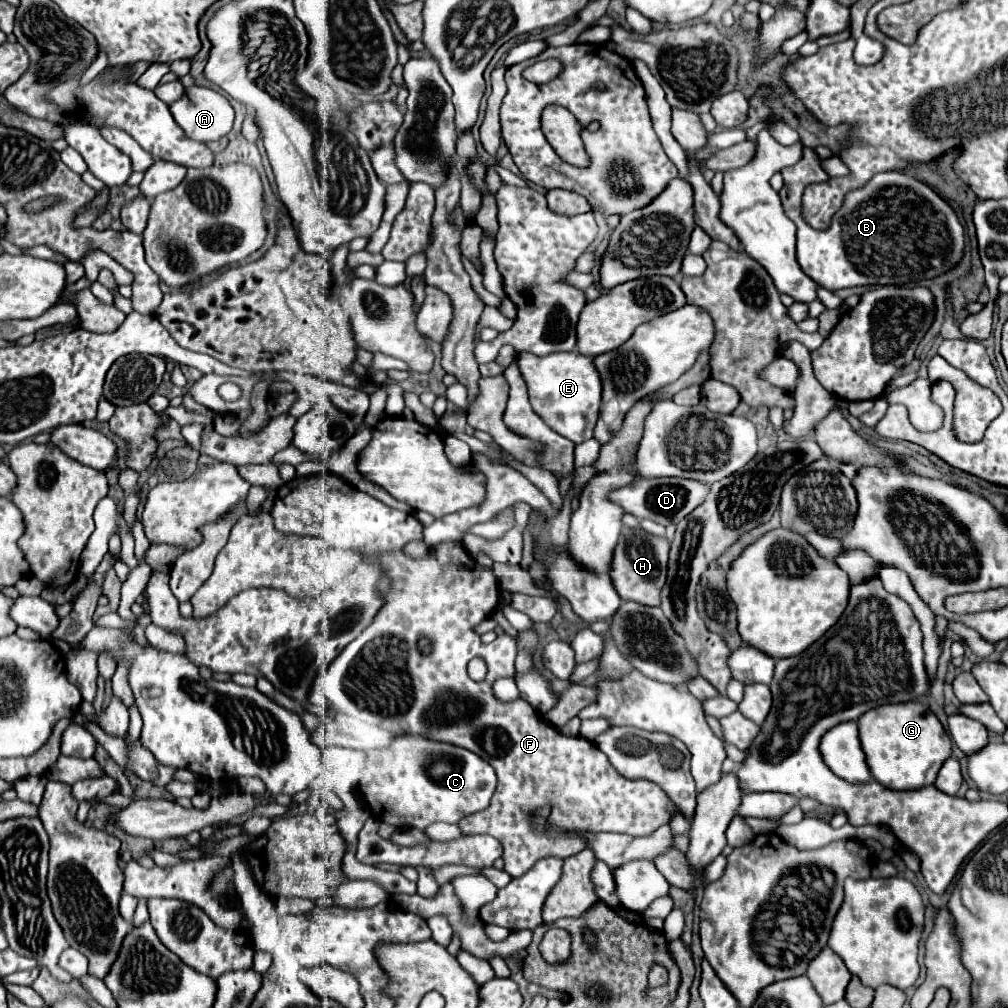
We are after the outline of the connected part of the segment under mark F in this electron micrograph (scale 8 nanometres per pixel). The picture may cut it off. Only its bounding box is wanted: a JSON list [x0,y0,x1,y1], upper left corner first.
[309,540,677,878]

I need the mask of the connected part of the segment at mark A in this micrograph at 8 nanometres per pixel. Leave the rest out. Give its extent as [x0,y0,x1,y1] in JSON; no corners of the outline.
[169,86,235,142]

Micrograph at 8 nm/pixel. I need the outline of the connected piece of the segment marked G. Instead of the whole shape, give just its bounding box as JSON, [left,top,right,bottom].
[857,700,951,790]

